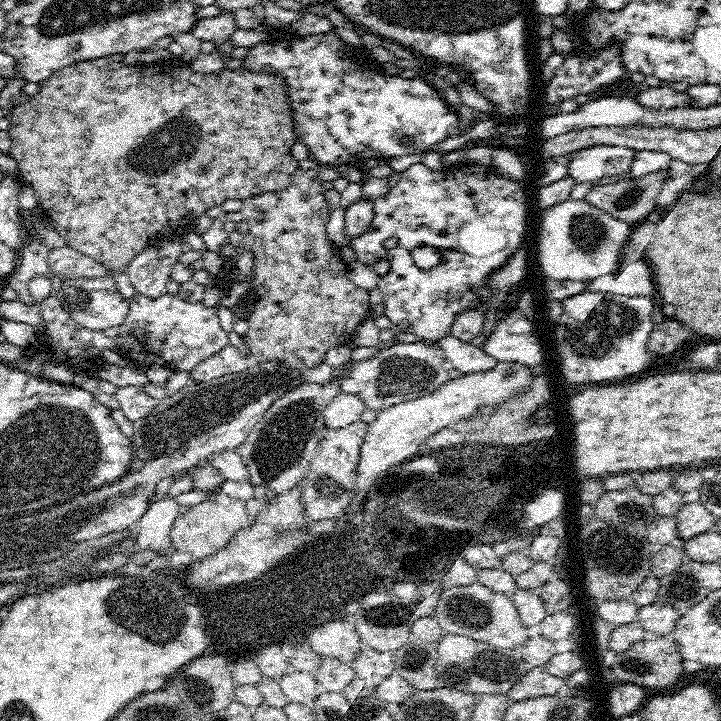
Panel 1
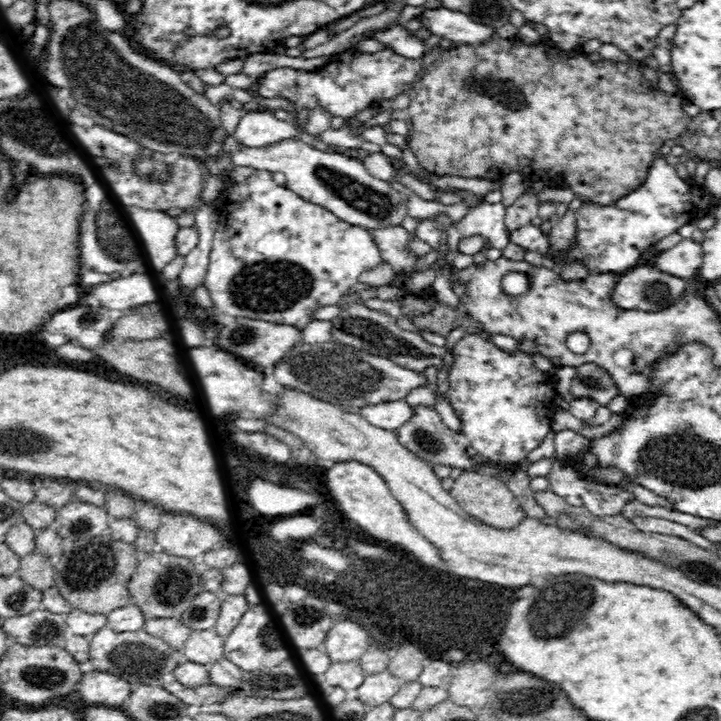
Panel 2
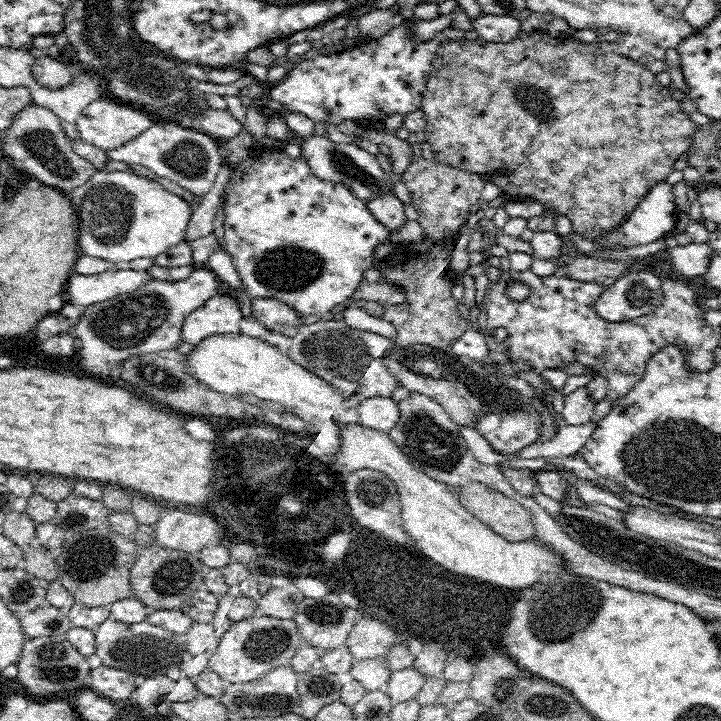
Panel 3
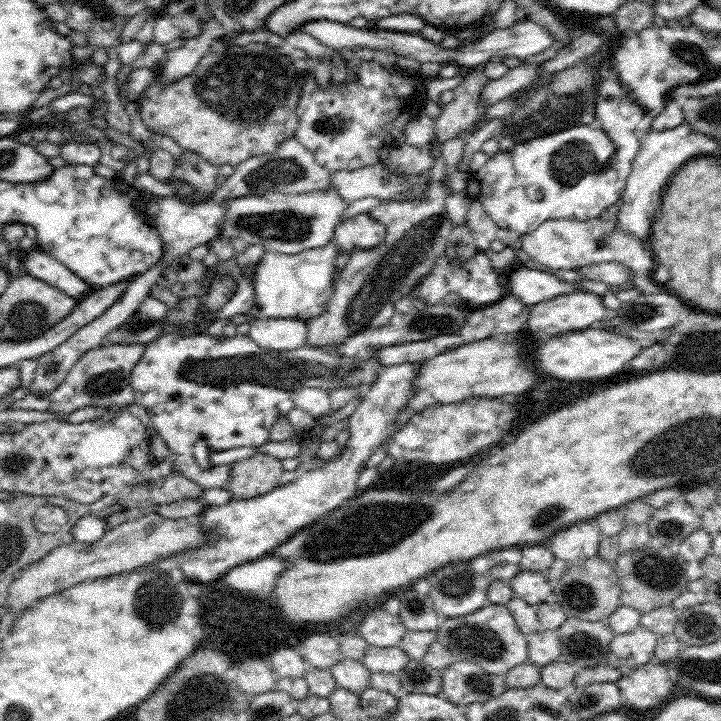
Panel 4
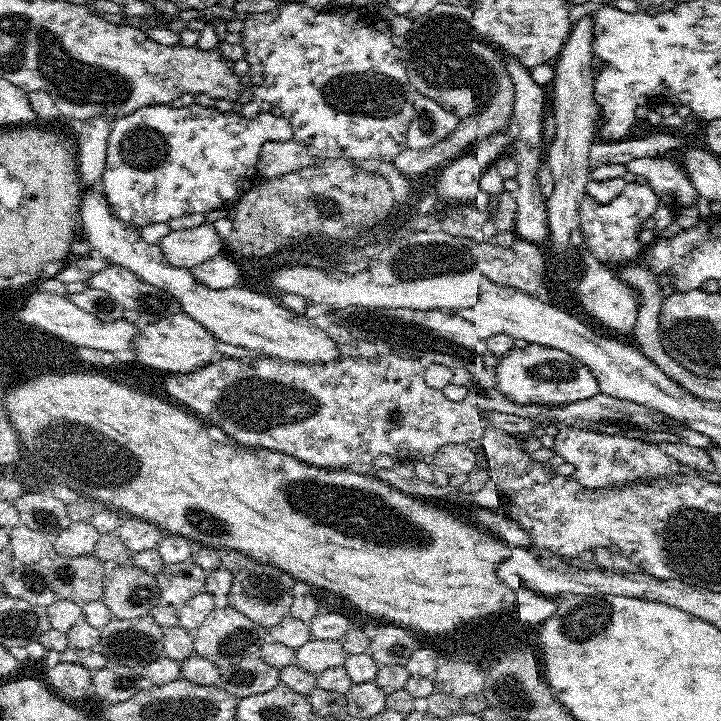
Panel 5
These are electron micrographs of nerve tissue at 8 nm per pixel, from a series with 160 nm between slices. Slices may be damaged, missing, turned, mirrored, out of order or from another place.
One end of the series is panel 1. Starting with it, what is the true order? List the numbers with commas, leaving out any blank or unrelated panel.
1, 3, 2, 4, 5

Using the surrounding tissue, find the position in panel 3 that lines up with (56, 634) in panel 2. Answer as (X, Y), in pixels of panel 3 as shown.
(56, 628)

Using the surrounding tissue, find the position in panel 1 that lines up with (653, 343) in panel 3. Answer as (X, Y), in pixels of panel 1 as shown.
(55, 349)

